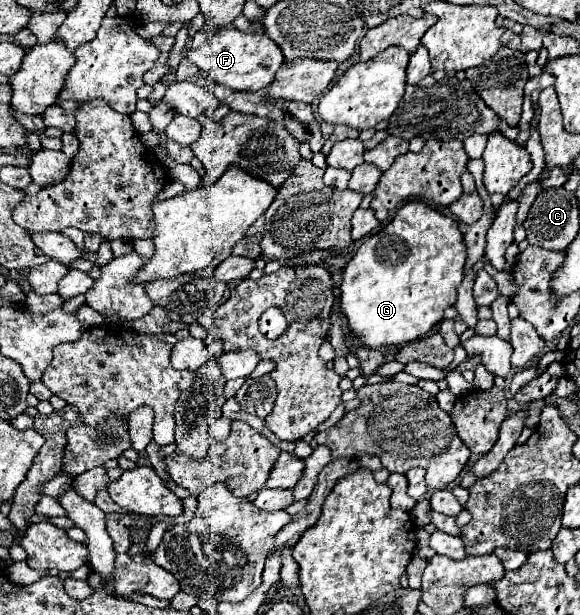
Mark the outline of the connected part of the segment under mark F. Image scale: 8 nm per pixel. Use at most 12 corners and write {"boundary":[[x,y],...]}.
{"boundary":[[218,29],[186,57],[234,91],[268,87],[284,61],[270,37]]}

